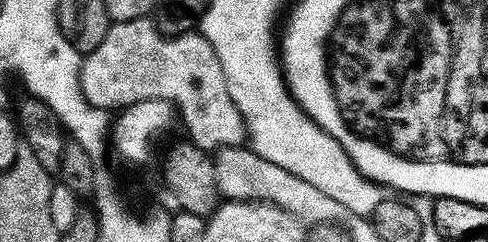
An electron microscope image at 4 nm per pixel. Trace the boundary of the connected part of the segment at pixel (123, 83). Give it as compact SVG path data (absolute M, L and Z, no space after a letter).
M147 16L136 18L130 21L113 22L108 31L108 36L104 37L104 41L102 41L100 45L96 47L96 49L85 54L85 57L83 58L79 68L79 86L83 98L87 103L89 103L89 105L93 105L93 107L97 107L99 109L107 109L109 111L113 110L114 107L118 107L117 109L124 109L132 104L139 103L142 100L168 100L170 103L173 103L173 105L177 107L180 121L181 123L183 121L188 131L187 136L189 137L189 140L198 146L198 148L207 153L218 151L225 147L239 148L240 146L243 146L247 140L245 121L241 117L240 111L238 111L232 99L230 99L230 95L228 95L226 91L226 80L224 78L224 72L220 66L218 57L216 57L214 47L212 47L211 43L207 41L206 38L198 31L193 31L174 37L166 36L159 31L155 22Z

